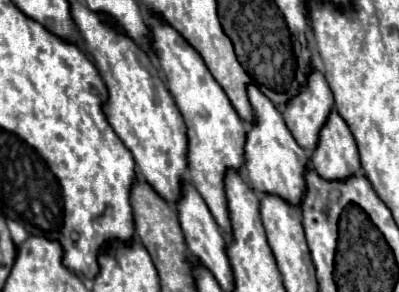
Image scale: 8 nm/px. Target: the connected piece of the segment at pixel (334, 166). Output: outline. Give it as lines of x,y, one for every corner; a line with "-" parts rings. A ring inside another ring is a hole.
336,109
330,111
318,133
318,145
310,163
324,179
346,179
362,171
356,141

